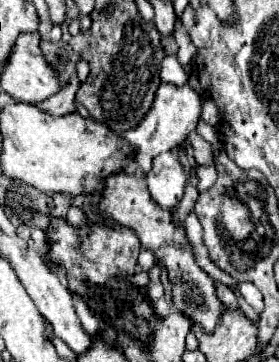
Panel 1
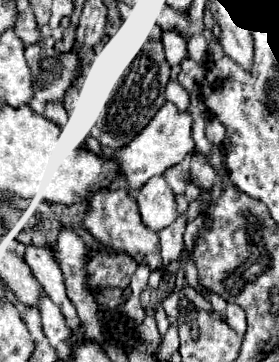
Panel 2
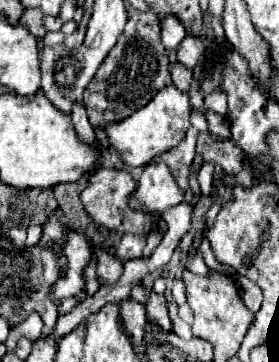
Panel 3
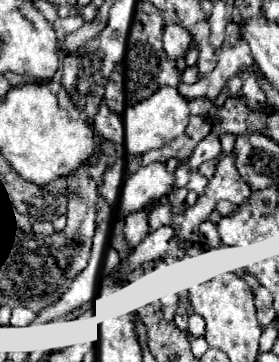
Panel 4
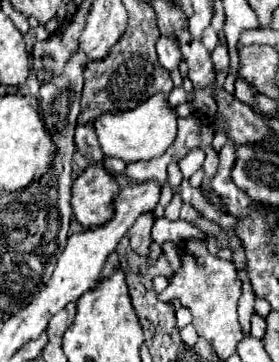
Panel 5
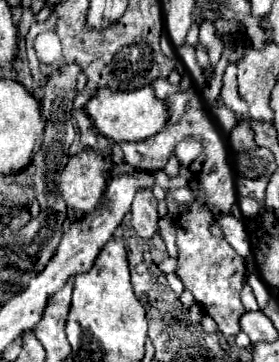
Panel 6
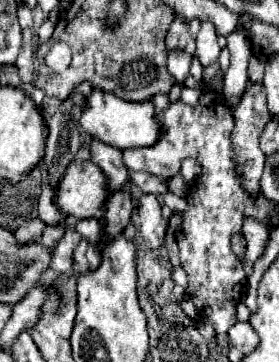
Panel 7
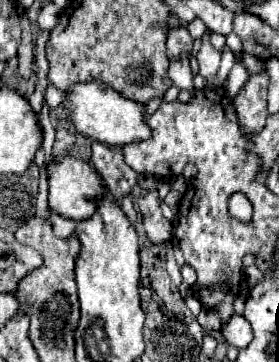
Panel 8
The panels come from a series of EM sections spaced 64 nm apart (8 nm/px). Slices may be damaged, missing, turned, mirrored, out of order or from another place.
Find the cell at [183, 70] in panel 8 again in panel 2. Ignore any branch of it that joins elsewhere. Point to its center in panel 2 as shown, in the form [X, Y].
[175, 46]

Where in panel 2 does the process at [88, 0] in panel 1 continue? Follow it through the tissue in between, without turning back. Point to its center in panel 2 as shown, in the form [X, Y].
[62, 6]

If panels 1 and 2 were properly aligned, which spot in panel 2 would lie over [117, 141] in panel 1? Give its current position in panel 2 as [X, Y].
[116, 160]

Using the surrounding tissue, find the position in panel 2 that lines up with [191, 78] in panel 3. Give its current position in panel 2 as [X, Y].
[192, 100]

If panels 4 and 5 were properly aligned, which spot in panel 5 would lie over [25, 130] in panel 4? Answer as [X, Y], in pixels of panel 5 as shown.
[4, 141]

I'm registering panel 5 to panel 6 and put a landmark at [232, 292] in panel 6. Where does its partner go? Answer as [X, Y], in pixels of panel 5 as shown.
[228, 311]

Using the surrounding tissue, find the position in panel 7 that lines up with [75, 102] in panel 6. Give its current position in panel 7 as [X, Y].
[81, 113]

